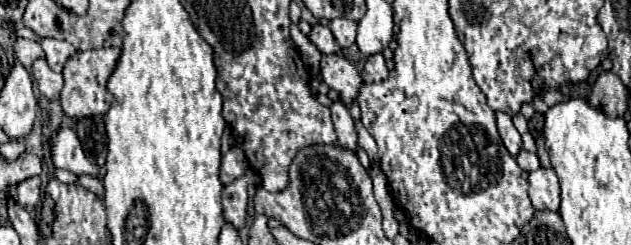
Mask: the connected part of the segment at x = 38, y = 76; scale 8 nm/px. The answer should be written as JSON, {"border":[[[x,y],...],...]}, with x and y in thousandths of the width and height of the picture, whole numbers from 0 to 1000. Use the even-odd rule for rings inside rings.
{"border":[[[59,241],[52,257],[49,290],[52,290],[52,314],[59,331],[65,388],[74,396],[74,404],[90,404],[97,363],[100,363],[100,314],[94,298],[84,298],[71,241]]]}

